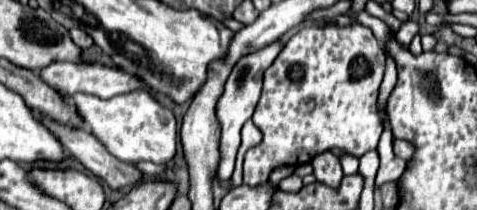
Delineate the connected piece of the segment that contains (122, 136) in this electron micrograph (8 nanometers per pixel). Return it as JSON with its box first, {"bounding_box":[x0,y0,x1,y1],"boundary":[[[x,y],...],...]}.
{"bounding_box":[74,89,178,164],"boundary":[[[141,89],[102,100],[90,94],[74,96],[80,116],[90,126],[92,134],[122,162],[154,162],[166,164],[174,158],[177,151],[178,128],[176,118],[171,110],[160,106],[150,92]]]}

